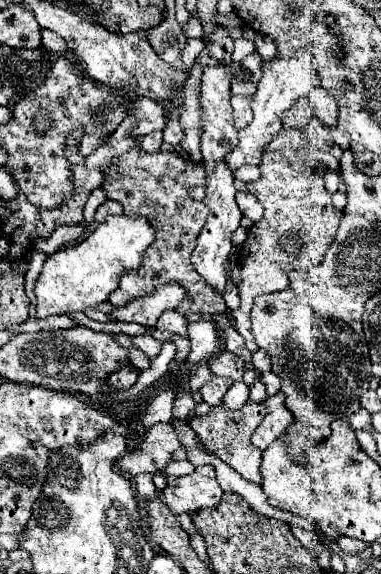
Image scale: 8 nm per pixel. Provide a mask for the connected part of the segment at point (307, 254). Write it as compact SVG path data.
M280 156L264 160L260 164L262 176L248 184L248 192L264 206L264 218L254 222L248 230L248 238L238 254L240 272L240 306L232 310L236 330L244 336L250 352L258 350L250 332L252 300L264 292L278 292L288 288L288 272L292 268L310 268L322 262L322 256L330 248L342 212L334 208L330 194L324 188L324 178L316 178L316 172L302 174L288 166Z

